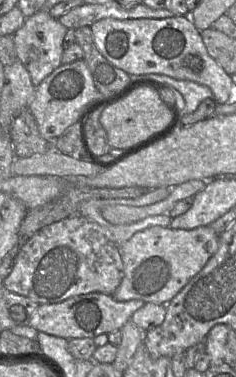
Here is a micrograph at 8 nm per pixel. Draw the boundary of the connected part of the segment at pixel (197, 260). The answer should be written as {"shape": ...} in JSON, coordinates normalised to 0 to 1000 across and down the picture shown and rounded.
{"shape":[[[890,597],[822,607],[640,599],[593,610],[508,653],[521,740],[475,785],[496,798],[576,793],[703,812],[856,716],[924,653],[928,626]]]}

